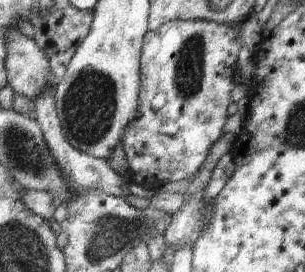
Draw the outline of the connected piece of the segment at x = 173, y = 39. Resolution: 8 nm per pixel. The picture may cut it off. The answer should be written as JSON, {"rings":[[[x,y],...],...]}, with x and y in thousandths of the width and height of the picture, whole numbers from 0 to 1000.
{"rings":[[[570,74],[475,121],[459,206],[452,426],[420,456],[400,507],[426,669],[521,699],[548,669],[633,651],[666,610],[685,548],[725,507],[731,463],[751,434],[757,338],[787,301],[777,202],[790,173],[770,99],[685,77]]]}

